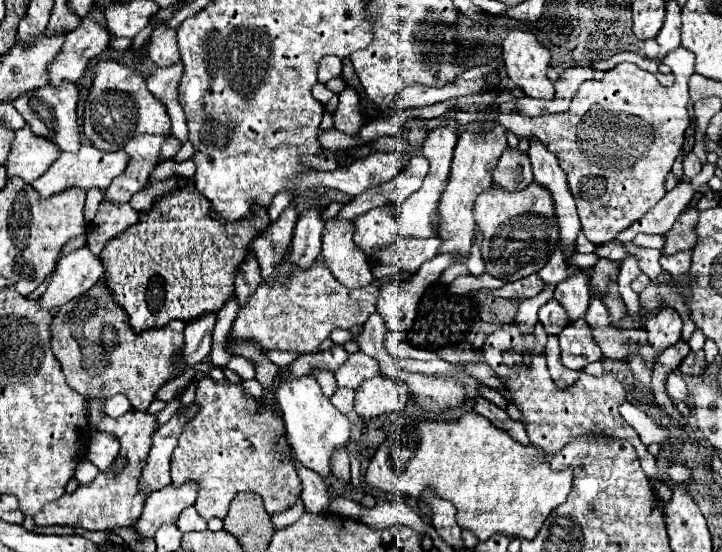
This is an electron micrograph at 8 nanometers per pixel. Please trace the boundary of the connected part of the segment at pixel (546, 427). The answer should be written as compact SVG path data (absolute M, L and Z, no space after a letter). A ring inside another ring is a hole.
M516 322L504 324L504 326L508 326L508 328L504 328L502 340L500 340L500 330L492 332L486 338L486 342L484 342L480 352L482 352L484 360L486 360L486 364L496 372L498 380L510 392L512 402L522 412L524 428L526 428L528 438L530 438L530 442L534 446L542 448L548 454L554 454L554 452L560 452L560 448L564 448L564 444L572 436L590 434L590 432L606 432L608 436L616 436L616 438L628 440L636 448L646 476L664 482L660 472L658 472L658 464L656 464L654 454L648 452L648 448L642 444L638 432L632 426L628 426L624 422L624 418L620 416L620 412L618 412L620 404L626 402L626 388L612 372L604 372L598 378L598 376L590 376L584 370L580 370L578 372L578 380L572 386L560 390L556 386L556 382L550 378L550 372L548 372L548 366L546 366L546 354L544 352L542 354L534 352L536 336L534 334L522 334L520 326ZM512 348L520 356L524 356L524 350L530 350L530 366L524 364L524 362L520 362L518 366L506 366L502 362L502 356L508 350L512 350Z

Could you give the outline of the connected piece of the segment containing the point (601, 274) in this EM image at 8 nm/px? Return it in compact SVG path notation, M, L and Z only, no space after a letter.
M600 258L596 262L596 266L592 268L592 274L590 274L590 288L592 290L604 290L608 288L612 282L616 282L620 276L620 266L618 262L612 262L612 260L606 260L606 258Z

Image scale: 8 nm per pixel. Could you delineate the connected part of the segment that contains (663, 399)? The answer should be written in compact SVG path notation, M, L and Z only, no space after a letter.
M680 338L676 344L672 344L670 348L662 350L654 362L654 372L652 372L652 392L654 392L654 400L666 410L666 414L674 420L678 420L680 424L684 424L682 414L674 408L670 396L666 394L666 376L678 368L678 364L682 362L682 358L690 352L690 346L684 338Z

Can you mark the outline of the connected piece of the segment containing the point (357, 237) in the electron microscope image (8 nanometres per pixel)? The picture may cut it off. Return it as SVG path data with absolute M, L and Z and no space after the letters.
M386 202L378 208L372 208L370 212L364 212L354 220L354 226L354 242L368 254L372 262L372 252L376 250L376 246L392 244L392 240L396 240L398 222L394 220L394 204Z

